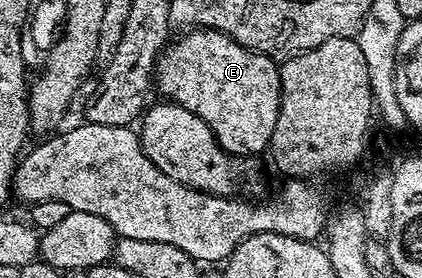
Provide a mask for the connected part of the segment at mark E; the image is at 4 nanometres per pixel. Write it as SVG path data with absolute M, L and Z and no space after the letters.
M194 28L181 34L177 41L166 43L161 49L161 55L157 57L157 67L155 69L155 92L161 98L168 98L172 103L183 106L187 110L191 110L191 114L195 114L199 118L203 118L203 122L207 122L207 126L215 134L215 138L219 142L222 150L229 153L234 158L250 158L256 152L265 152L271 142L271 134L275 130L275 122L279 118L279 110L281 109L281 70L278 61L272 56L265 56L261 52L252 52L250 48L243 47L239 42L235 42L227 34L217 32L213 28Z

